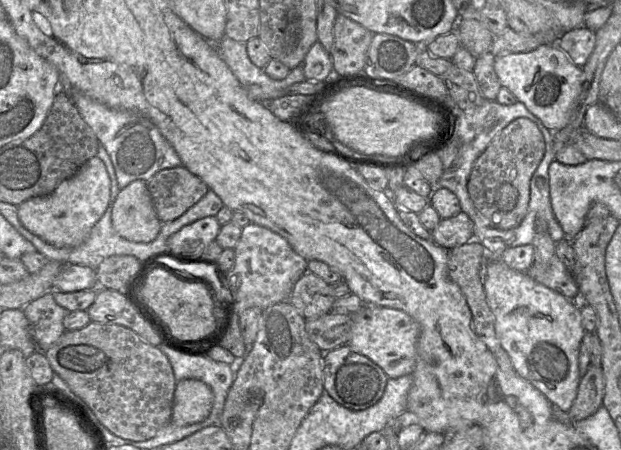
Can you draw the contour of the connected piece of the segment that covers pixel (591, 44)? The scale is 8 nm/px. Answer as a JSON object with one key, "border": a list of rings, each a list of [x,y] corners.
{"border":[[[586,27],[565,31],[557,40],[557,46],[579,67],[586,64],[595,48],[595,43],[595,32]]]}

